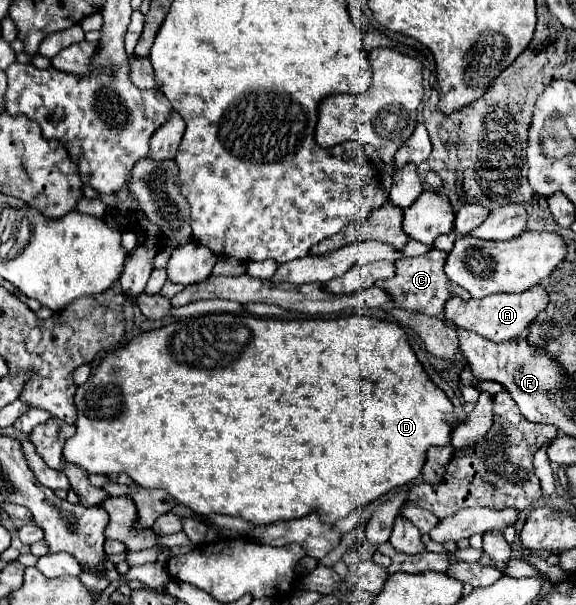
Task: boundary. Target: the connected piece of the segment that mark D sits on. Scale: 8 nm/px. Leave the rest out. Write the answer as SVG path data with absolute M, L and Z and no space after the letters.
M212 313L212 315L200 315L200 317L190 317L190 319L180 319L176 323L170 323L170 325L164 325L160 329L152 329L152 331L146 331L138 337L134 337L132 341L128 341L126 345L122 345L120 349L116 351L110 351L106 353L106 357L102 359L102 363L94 369L92 377L80 385L74 393L74 405L76 405L76 433L64 443L64 459L68 463L74 463L78 465L80 469L84 469L86 473L98 473L98 475L108 475L108 477L116 477L118 473L126 473L136 485L140 487L146 487L146 489L166 489L178 503L190 507L194 513L200 513L200 515L212 515L212 513L220 513L220 515L232 515L232 517L240 517L240 519L246 519L246 521L252 521L256 525L268 525L268 523L274 523L274 521L288 521L288 519L298 519L302 515L310 515L314 511L318 511L318 515L322 515L322 521L326 523L336 523L344 517L348 517L354 509L378 499L380 495L386 495L388 491L392 491L394 487L400 487L404 483L410 483L414 481L420 473L422 473L422 465L426 461L426 451L428 447L432 445L446 445L450 443L450 423L456 421L454 417L454 407L450 403L450 399L444 395L444 391L440 387L436 387L424 367L420 365L420 361L416 359L412 347L408 345L408 337L404 333L404 329L398 325L398 323L388 323L388 321L378 321L378 319L370 319L370 317L364 317L364 315L348 315L348 317L342 317L342 319L292 319L292 321L286 321L286 319L258 319L258 317L242 317L242 315L232 315L232 313Z

